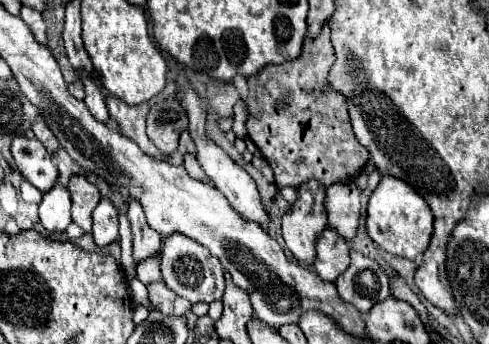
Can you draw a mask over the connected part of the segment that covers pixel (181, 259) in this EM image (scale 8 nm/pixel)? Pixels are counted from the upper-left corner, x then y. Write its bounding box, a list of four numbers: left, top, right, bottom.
[160,233,224,303]

